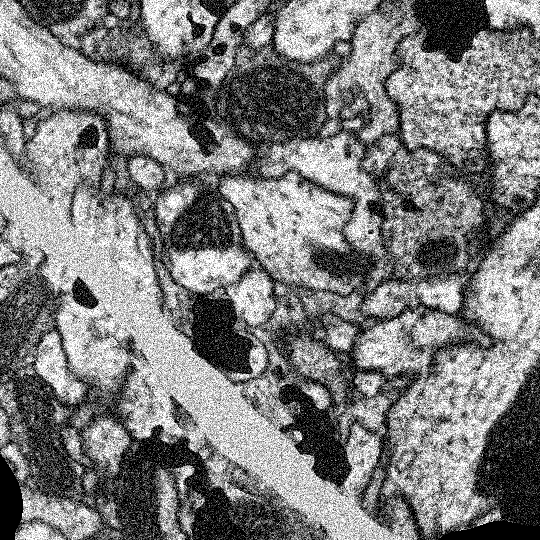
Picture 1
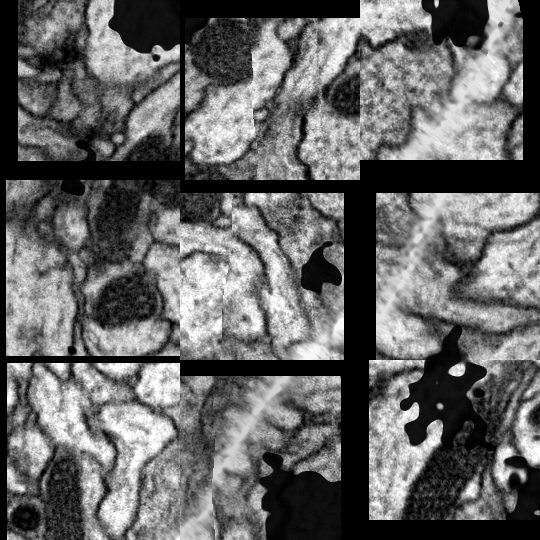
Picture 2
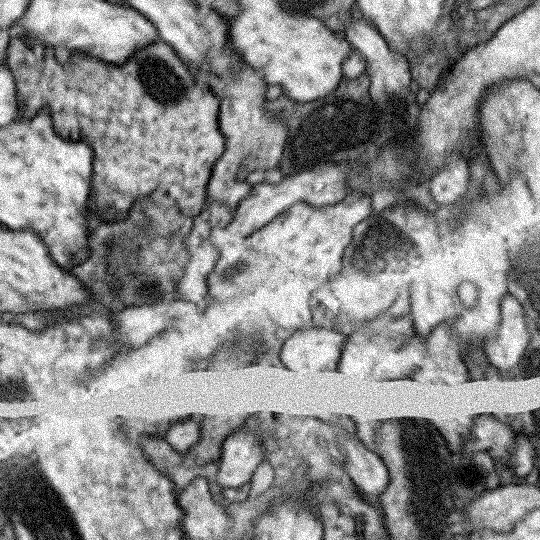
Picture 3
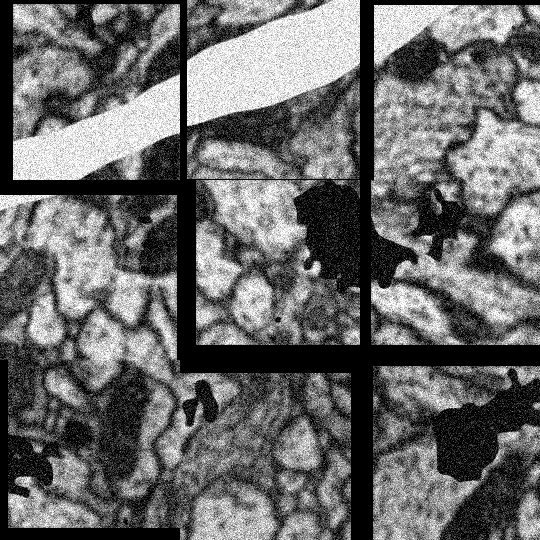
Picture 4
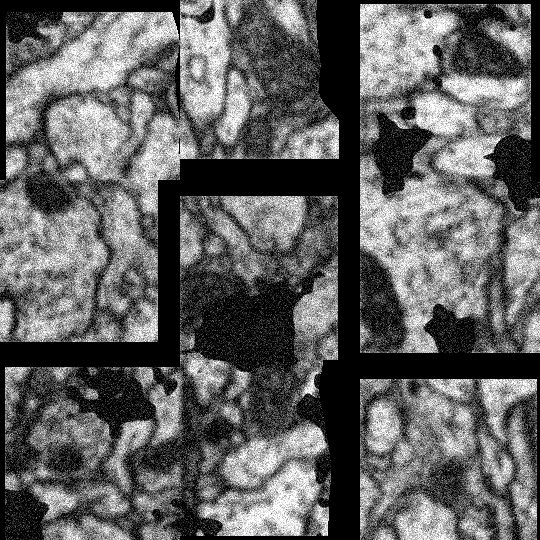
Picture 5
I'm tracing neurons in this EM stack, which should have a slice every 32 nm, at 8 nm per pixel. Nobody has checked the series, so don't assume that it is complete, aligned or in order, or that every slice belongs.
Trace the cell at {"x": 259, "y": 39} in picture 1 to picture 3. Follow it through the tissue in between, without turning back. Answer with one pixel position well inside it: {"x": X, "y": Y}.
{"x": 353, "y": 66}

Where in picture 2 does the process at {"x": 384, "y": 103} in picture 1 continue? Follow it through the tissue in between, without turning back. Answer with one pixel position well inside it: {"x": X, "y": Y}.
{"x": 274, "y": 165}

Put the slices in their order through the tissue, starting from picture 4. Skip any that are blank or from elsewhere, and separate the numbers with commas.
4, 2, 3, 5, 1

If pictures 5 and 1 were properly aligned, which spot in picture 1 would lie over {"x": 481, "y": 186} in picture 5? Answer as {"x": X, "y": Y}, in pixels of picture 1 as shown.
{"x": 407, "y": 386}

